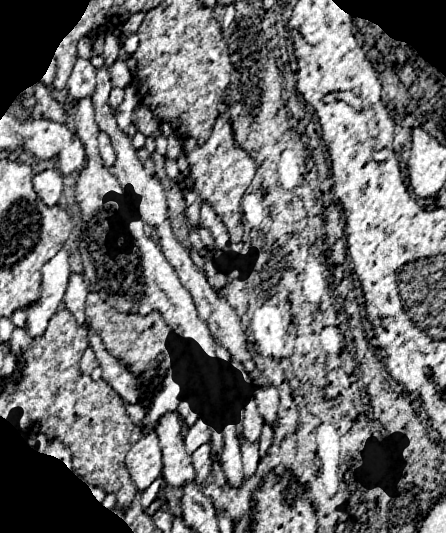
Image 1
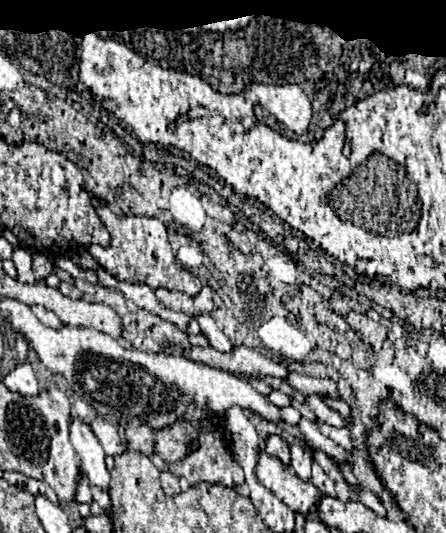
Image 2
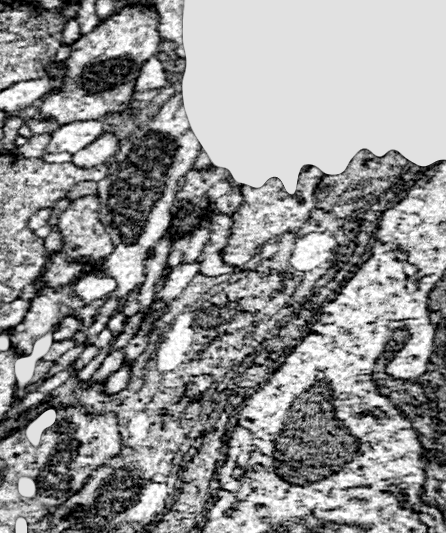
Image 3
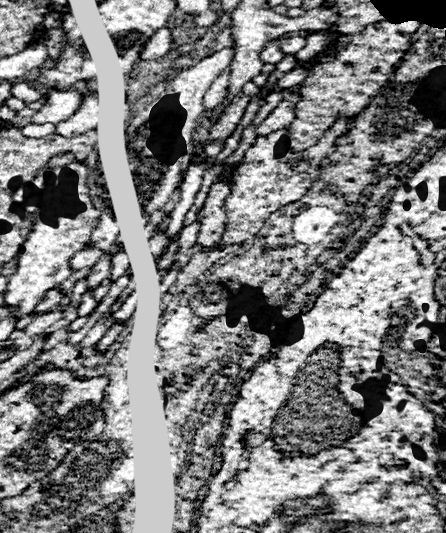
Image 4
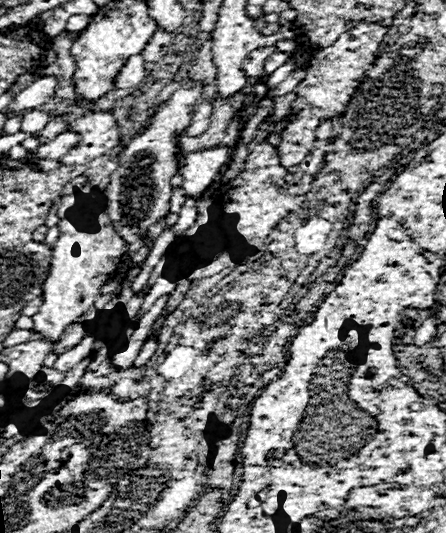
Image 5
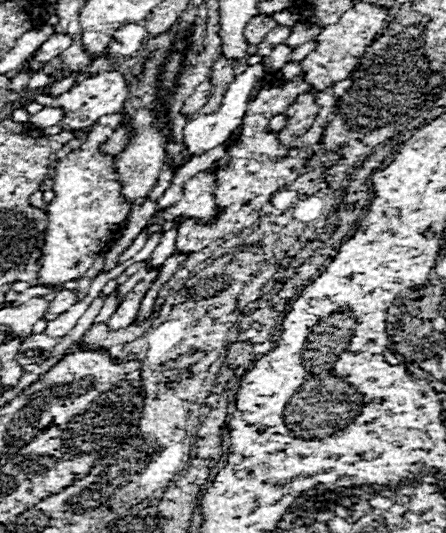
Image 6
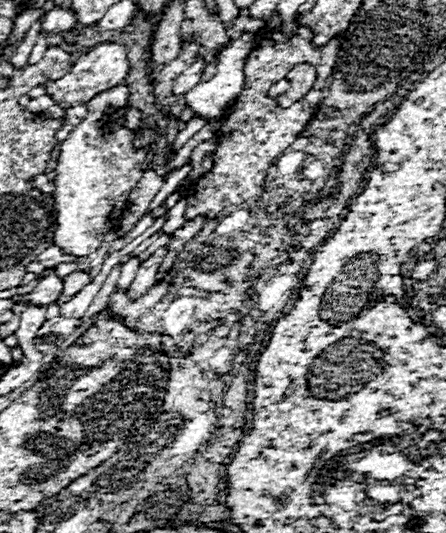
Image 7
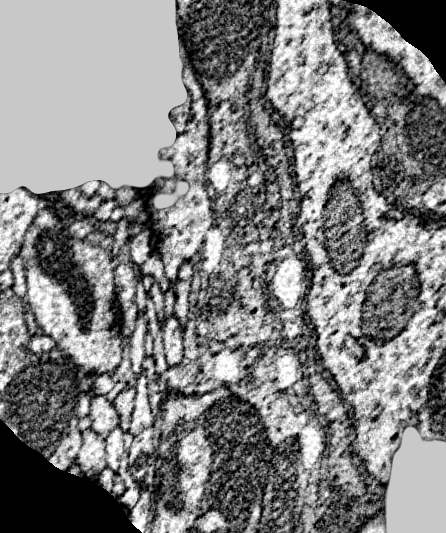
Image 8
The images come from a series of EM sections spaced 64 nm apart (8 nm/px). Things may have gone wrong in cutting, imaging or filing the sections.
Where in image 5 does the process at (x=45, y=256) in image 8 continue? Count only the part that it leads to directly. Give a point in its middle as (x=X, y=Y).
(x=85, y=257)

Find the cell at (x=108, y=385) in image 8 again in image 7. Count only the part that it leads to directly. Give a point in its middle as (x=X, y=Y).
(x=52, y=256)

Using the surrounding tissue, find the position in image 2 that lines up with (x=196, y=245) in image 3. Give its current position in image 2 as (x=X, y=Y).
(x=185, y=327)

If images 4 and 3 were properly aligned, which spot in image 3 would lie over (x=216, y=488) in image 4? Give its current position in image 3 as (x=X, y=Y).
(x=214, y=514)

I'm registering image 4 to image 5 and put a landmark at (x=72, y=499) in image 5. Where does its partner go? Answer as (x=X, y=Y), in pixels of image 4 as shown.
(x=24, y=464)

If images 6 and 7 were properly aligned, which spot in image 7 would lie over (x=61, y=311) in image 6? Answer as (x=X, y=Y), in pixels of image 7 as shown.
(x=76, y=293)

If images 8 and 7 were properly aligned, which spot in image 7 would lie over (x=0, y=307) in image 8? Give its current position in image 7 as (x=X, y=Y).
(x=34, y=130)

